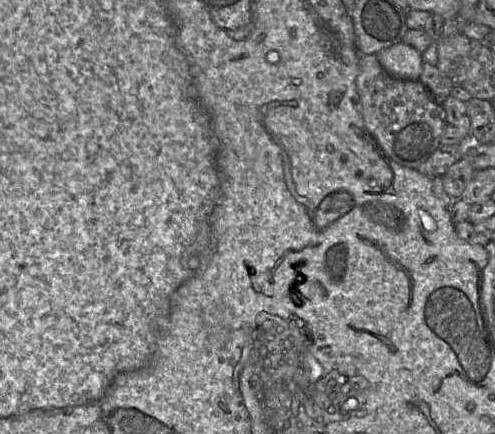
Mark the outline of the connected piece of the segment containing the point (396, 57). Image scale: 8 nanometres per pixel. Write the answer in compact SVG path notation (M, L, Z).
M399 43L377 54L382 67L393 77L419 81L423 69L423 56L413 47Z

